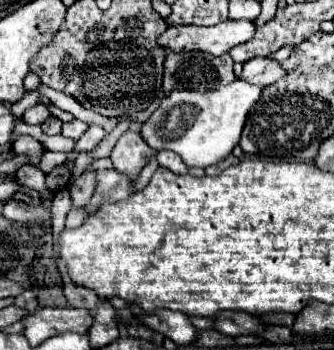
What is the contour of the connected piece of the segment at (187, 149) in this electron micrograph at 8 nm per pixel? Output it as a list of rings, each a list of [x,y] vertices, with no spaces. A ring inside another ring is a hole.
[[[242,79],[214,91],[170,91],[160,107],[140,127],[142,139],[154,151],[174,151],[188,167],[208,167],[222,161],[240,141],[244,119],[262,93],[262,87]]]

